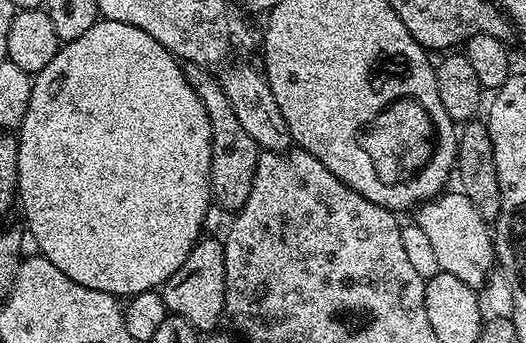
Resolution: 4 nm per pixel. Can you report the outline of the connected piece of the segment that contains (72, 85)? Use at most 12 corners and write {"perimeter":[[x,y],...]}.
{"perimeter":[[98,19],[33,76],[24,227],[71,282],[160,289],[202,239],[211,122]]}

